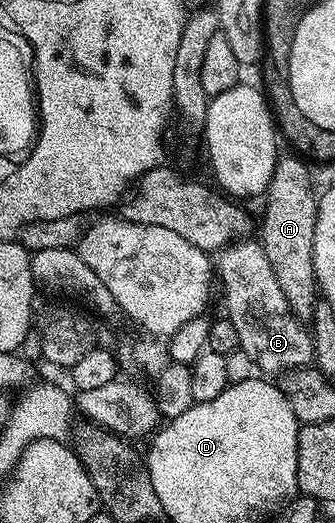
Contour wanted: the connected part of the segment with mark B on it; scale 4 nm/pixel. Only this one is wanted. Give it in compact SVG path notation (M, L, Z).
M245 238L221 248L214 260L214 270L219 283L220 280L224 283L224 308L228 311L225 312L226 319L234 322L238 330L239 351L245 352L261 373L283 374L291 368L306 368L313 363L311 331L305 321L299 320L290 310L290 304L282 294L282 286L278 286L278 278L274 278L274 266L270 266L270 258L266 258L266 250L261 244L255 239Z

